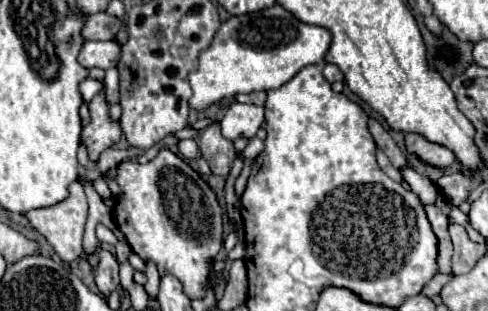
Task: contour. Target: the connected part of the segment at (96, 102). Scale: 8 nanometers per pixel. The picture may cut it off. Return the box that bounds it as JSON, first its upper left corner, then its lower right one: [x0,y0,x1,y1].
[82,93,120,161]

